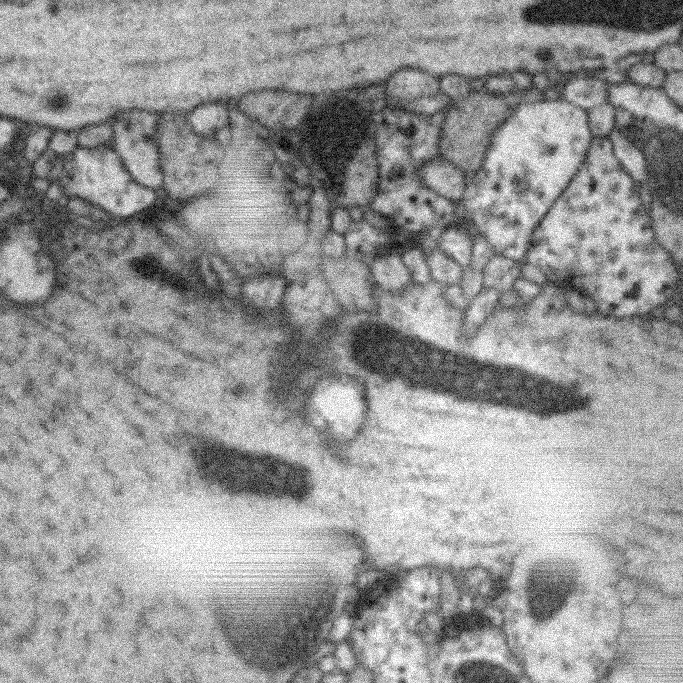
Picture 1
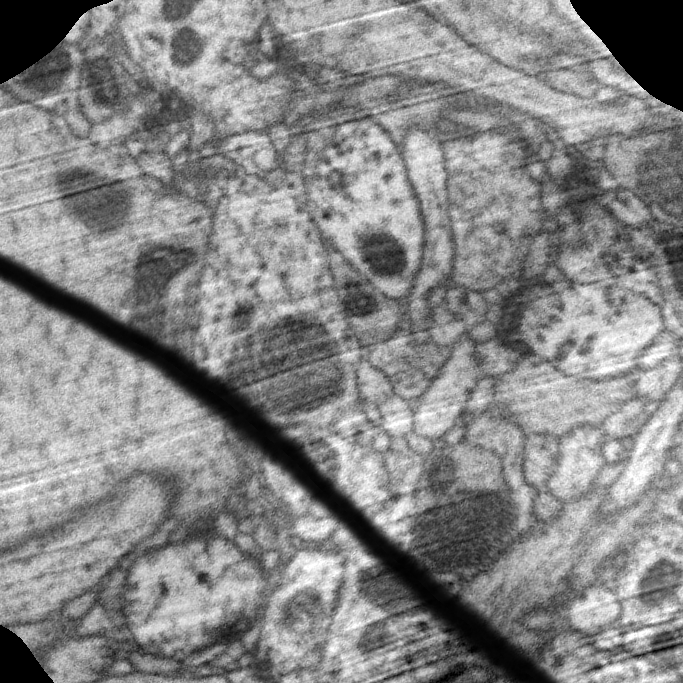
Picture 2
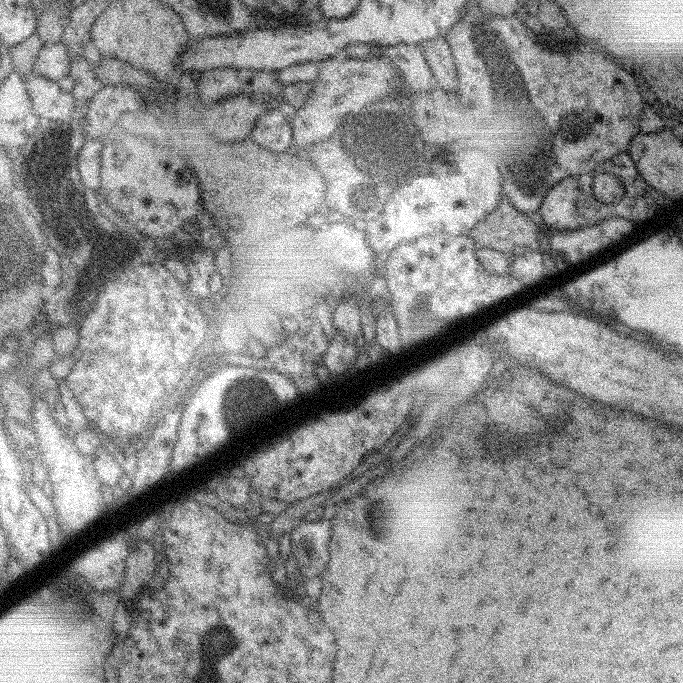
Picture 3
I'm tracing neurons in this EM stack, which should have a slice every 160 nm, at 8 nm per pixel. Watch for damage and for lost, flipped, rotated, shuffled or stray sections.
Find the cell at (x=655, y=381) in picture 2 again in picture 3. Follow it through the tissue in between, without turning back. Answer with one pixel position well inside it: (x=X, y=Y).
(x=104, y=110)

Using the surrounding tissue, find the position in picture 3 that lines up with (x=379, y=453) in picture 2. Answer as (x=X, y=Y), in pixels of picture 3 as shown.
(x=387, y=265)

